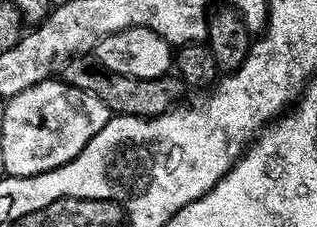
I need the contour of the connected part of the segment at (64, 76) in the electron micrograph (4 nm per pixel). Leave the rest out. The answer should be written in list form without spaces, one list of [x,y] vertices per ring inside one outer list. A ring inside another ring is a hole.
[[[83,55],[72,57],[60,70],[61,80],[72,87],[80,87],[80,91],[88,91],[88,95],[96,95],[100,103],[110,108],[111,114],[119,117],[158,117],[169,113],[179,104],[184,90],[184,82],[177,75],[167,75],[156,79],[136,79],[132,75],[120,75],[120,71],[108,71],[98,62],[97,56]]]

